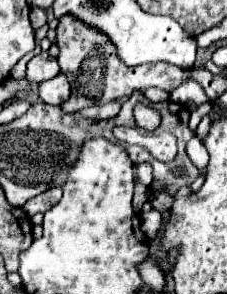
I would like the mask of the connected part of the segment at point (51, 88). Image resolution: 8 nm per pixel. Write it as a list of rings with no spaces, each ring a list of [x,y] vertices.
[[[61,72],[57,74],[57,78],[51,78],[47,82],[39,84],[39,96],[45,104],[63,104],[69,98],[69,82],[67,76]]]

